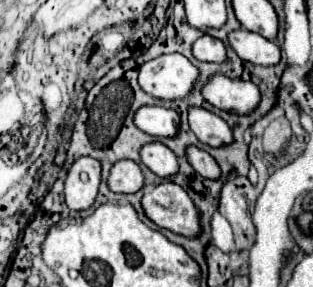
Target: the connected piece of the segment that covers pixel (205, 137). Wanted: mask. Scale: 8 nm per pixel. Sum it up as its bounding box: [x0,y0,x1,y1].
[188,108,232,146]

